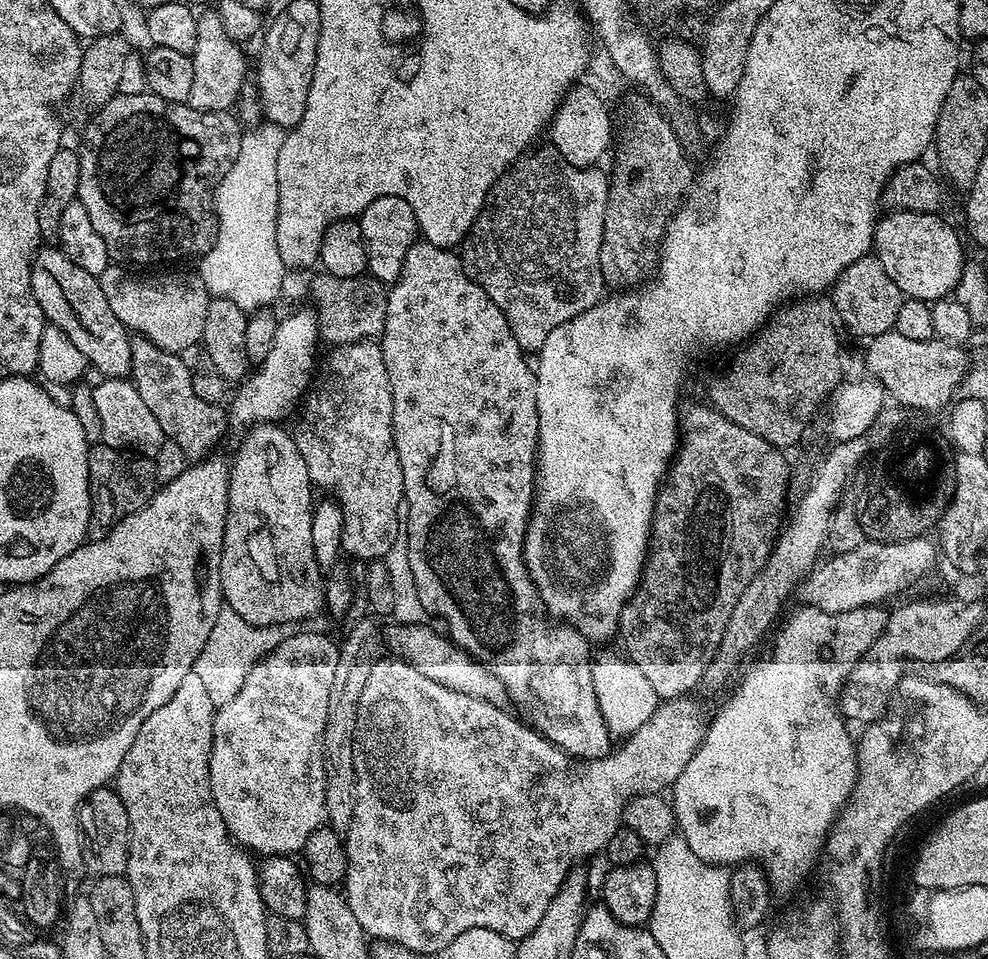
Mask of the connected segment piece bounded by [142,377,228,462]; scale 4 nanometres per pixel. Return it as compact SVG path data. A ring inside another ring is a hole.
M192 377L189 380L168 380L168 388L148 388L148 396L144 396L142 402L149 407L154 418L158 419L164 436L181 446L189 461L205 459L226 430L227 413L224 414L221 405L204 402L195 394ZM176 424L180 424L180 428L176 428Z

